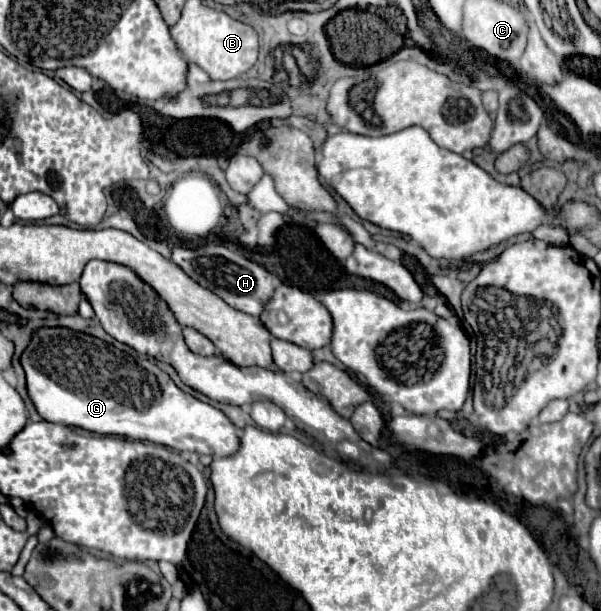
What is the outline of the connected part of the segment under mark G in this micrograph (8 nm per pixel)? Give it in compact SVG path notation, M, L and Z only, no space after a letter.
M61 326L37 328L31 334L31 342L23 350L19 360L27 378L29 398L33 400L39 416L47 422L63 424L67 428L75 426L103 436L125 436L131 440L147 440L167 446L175 452L189 450L197 454L209 454L213 458L229 456L239 448L239 432L221 410L179 390L175 382L169 378L169 374L165 374L149 358L121 352L113 344L99 340L91 334L75 332Z

